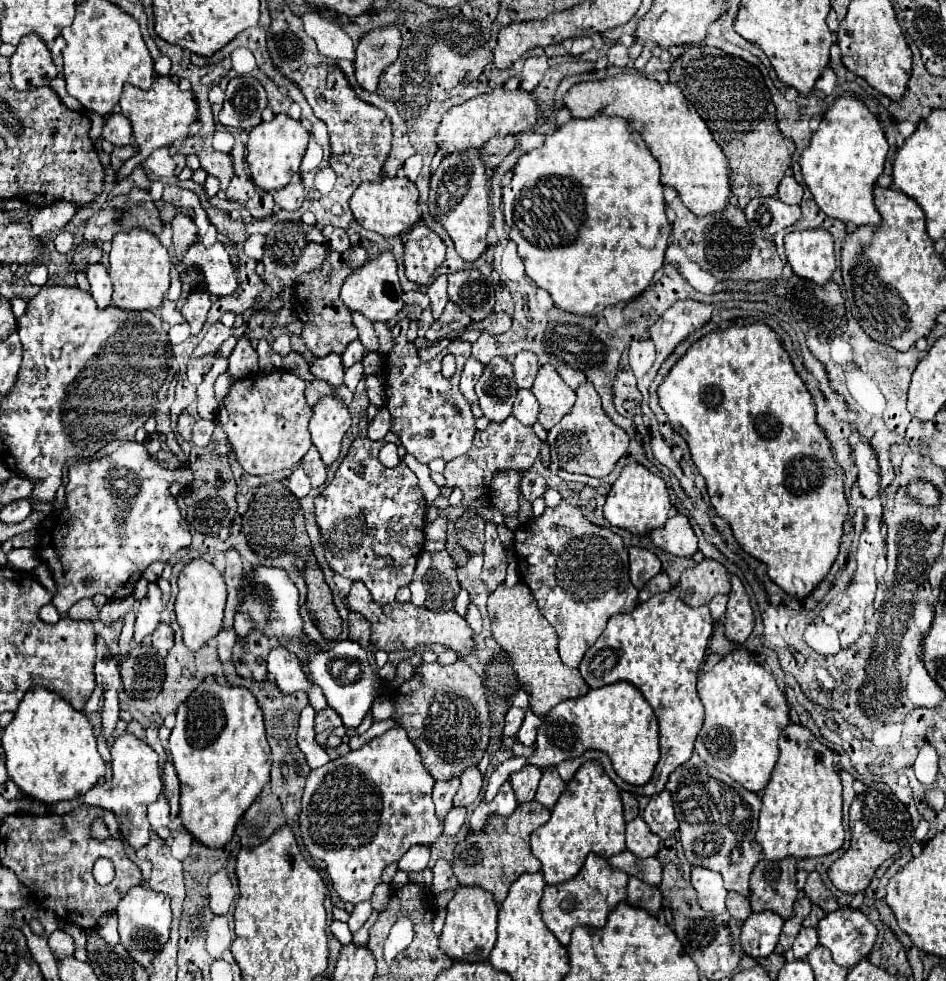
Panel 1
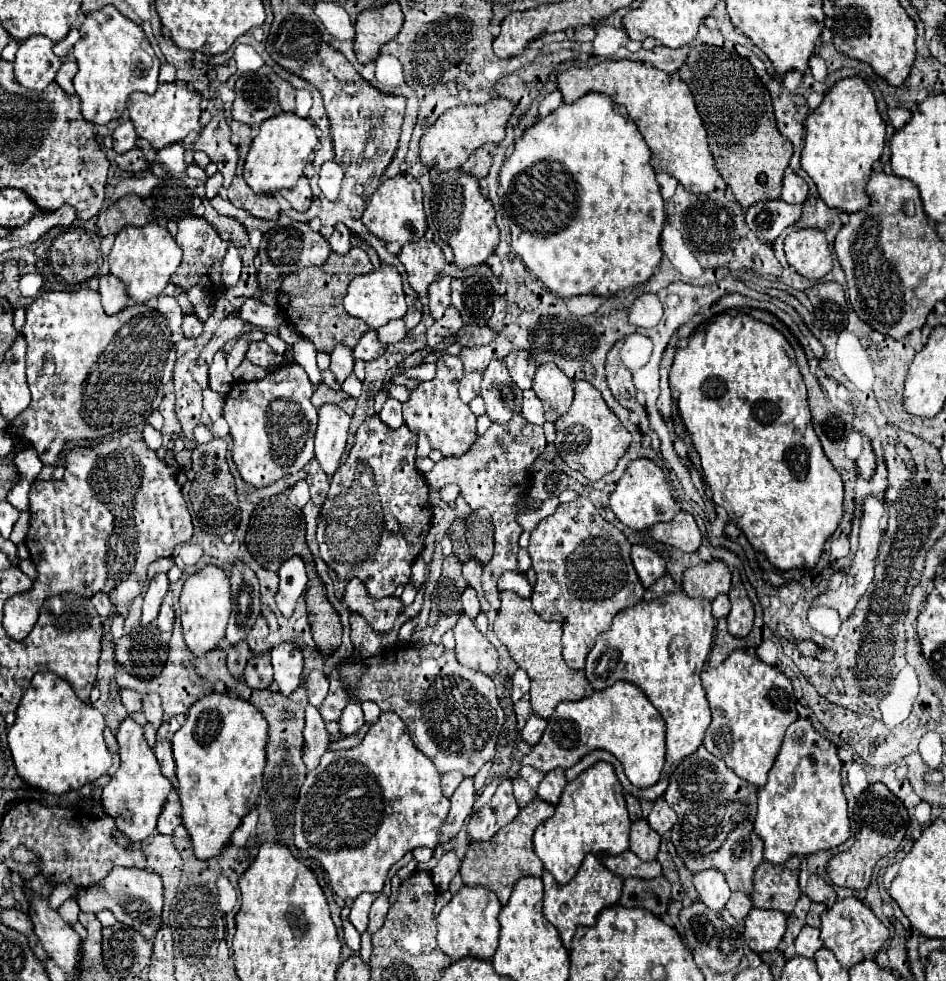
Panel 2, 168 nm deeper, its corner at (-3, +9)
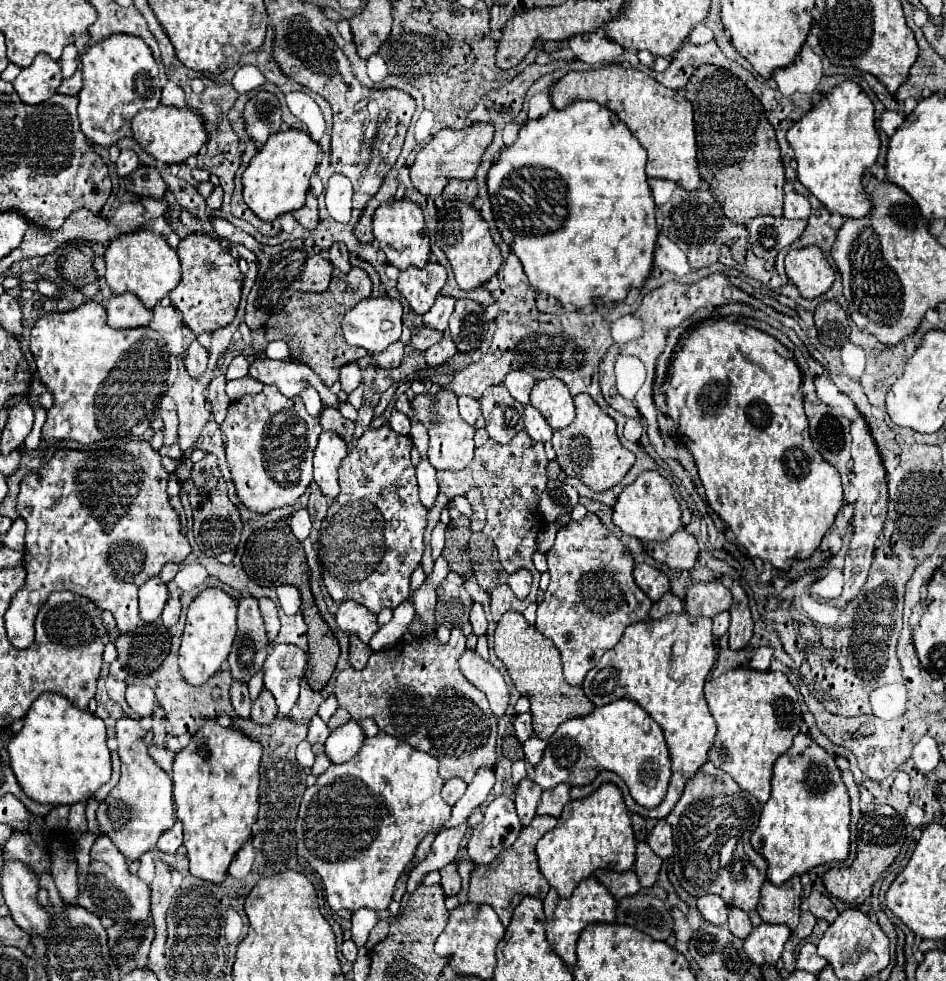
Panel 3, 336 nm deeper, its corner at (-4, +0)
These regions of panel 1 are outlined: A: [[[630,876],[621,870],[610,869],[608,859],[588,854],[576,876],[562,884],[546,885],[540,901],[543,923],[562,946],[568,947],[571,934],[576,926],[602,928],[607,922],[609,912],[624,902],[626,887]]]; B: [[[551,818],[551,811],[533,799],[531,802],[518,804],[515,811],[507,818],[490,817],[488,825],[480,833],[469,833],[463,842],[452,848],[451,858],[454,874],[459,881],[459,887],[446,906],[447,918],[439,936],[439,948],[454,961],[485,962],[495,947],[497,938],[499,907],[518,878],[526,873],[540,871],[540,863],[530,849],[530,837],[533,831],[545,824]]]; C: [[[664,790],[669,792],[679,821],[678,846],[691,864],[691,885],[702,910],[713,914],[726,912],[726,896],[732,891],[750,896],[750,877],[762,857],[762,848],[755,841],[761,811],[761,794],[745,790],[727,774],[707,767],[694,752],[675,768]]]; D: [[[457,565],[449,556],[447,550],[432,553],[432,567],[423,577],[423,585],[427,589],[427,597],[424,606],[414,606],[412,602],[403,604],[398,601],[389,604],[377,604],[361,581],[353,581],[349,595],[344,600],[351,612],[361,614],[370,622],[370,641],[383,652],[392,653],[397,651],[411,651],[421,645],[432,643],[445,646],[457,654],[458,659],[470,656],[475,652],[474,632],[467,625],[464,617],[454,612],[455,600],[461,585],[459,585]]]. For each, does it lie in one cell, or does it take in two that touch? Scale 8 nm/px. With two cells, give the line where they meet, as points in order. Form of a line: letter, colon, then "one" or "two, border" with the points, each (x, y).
A: one
B: two, border (459, 885), (476, 885), (486, 889), (492, 895), (498, 907)
C: two, border (692, 867), (702, 866), (716, 871), (722, 877), (723, 884), (728, 890)
D: two, border (423, 606), (435, 611), (440, 609), (453, 611)

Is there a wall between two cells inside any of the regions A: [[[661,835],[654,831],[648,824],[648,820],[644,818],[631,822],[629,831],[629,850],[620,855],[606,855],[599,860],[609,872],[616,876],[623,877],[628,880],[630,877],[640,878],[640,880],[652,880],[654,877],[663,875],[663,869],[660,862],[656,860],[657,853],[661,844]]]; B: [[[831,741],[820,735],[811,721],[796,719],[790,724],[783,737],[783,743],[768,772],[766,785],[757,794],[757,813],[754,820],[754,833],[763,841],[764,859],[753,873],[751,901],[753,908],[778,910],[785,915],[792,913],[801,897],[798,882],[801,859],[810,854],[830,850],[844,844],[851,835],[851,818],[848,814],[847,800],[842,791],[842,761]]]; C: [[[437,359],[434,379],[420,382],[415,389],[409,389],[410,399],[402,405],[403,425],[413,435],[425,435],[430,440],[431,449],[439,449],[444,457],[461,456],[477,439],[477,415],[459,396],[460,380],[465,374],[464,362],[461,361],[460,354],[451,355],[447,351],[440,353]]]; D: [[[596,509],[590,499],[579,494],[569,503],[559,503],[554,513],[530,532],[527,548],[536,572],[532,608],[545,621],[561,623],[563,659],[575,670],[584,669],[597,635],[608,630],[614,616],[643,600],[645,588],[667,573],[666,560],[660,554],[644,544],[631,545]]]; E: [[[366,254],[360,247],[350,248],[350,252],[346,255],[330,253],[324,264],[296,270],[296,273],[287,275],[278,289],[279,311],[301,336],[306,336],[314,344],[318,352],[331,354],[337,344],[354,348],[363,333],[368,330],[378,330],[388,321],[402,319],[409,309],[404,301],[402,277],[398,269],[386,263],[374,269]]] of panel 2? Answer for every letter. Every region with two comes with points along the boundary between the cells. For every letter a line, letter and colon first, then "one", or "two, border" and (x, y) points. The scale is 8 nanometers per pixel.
A: two, border (629, 850), (633, 851), (642, 860), (655, 860)
B: two, border (801, 858), (792, 855), (780, 864), (765, 861)
C: one
D: two, border (631, 545), (630, 558), (639, 581), (645, 587)
E: two, border (374, 269), (357, 275), (347, 285), (342, 299), (344, 310), (360, 318), (369, 329)

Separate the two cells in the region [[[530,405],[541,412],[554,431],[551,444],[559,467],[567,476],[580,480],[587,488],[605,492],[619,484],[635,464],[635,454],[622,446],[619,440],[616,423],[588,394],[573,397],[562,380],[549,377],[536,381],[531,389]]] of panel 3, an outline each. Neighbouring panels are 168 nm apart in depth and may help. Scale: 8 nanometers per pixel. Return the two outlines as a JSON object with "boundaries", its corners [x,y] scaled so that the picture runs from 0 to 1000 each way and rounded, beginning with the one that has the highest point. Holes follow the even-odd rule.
{"boundaries":[[[[587,384],[567,388],[561,397],[560,413],[572,420],[585,439],[593,438],[608,428],[607,405],[596,389]]],[[[622,402],[607,404],[608,428],[593,438],[586,439],[582,453],[588,471],[599,485],[613,489],[629,502],[640,502],[654,493],[672,470],[671,463],[658,455],[651,440],[651,431],[637,420]]]]}

